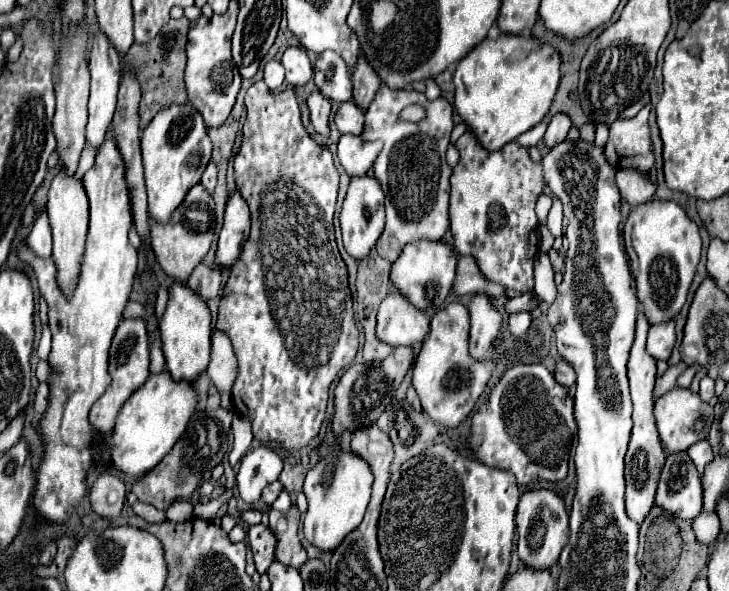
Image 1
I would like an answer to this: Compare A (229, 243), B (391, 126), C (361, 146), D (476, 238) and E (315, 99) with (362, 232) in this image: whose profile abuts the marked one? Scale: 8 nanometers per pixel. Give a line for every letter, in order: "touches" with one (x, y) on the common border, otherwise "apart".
A: apart
B: touches (382, 190)
C: touches (358, 175)
D: apart
E: apart

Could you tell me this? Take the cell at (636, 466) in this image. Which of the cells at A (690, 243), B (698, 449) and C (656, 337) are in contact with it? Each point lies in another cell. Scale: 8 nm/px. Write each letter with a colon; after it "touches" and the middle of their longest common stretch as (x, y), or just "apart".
A: touches (644, 314)
B: apart
C: touches (645, 345)

